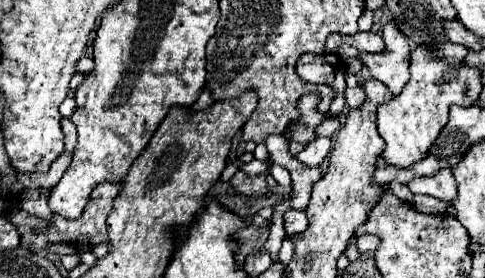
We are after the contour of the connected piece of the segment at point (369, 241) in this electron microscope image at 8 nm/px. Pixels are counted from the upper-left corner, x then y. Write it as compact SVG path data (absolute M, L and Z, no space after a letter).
M372 234L358 236L358 238L356 238L356 242L354 242L354 246L356 246L356 250L358 250L358 252L376 250L376 246L378 246L378 244L380 244L380 242L378 242L378 238L376 238L376 236L372 236Z

